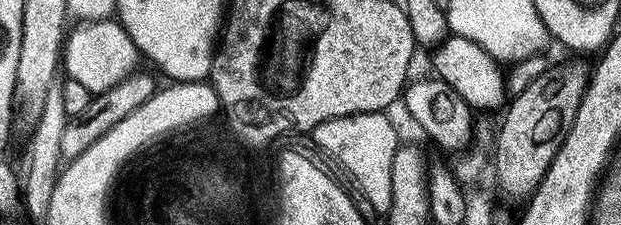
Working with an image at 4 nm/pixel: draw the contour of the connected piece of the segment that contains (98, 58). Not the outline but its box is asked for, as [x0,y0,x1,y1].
[63,17,139,95]

